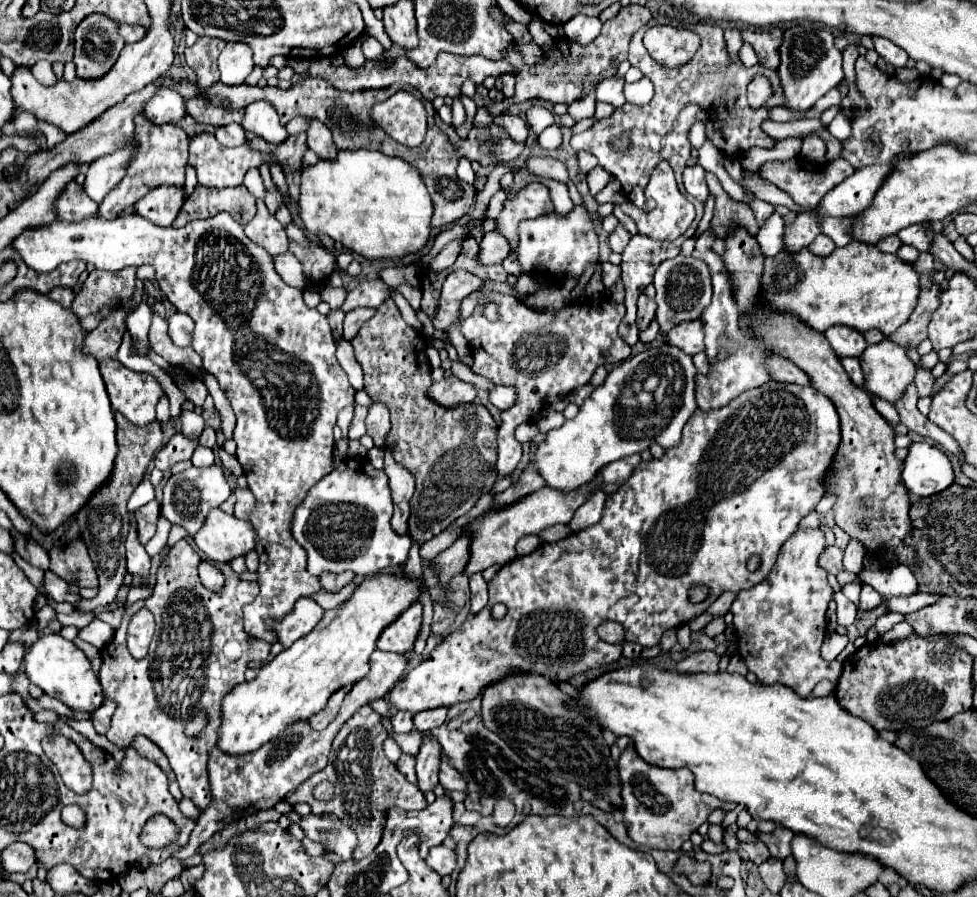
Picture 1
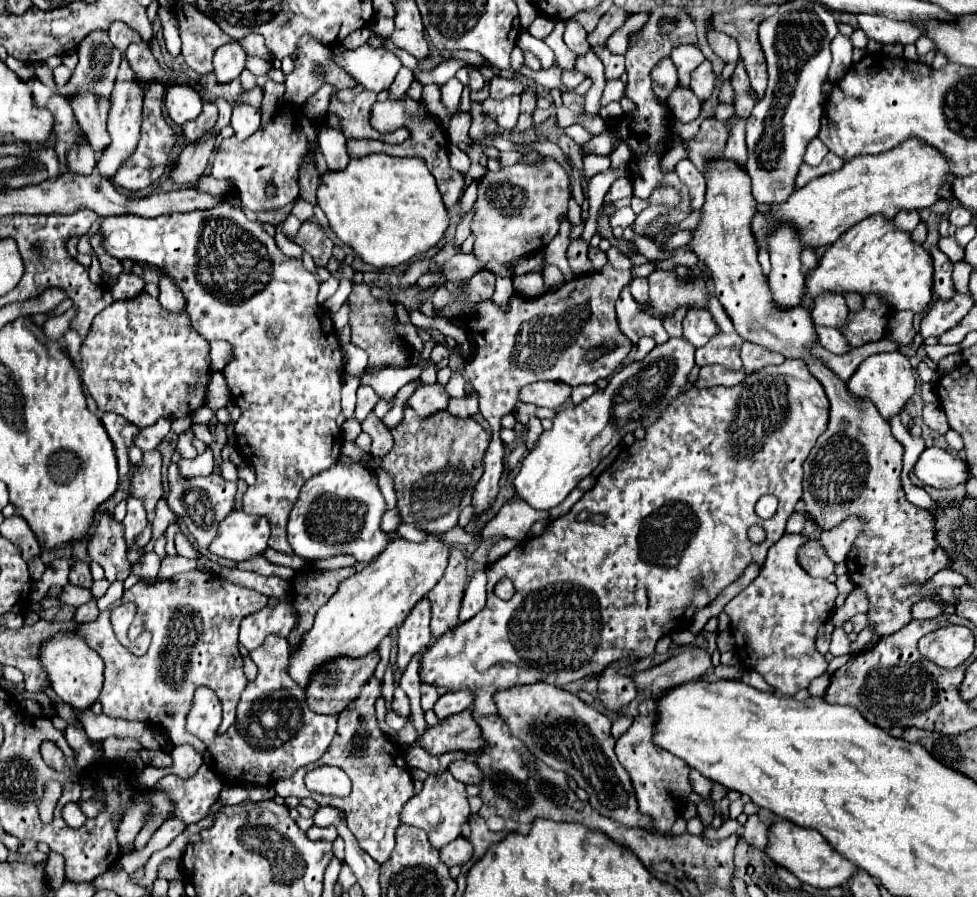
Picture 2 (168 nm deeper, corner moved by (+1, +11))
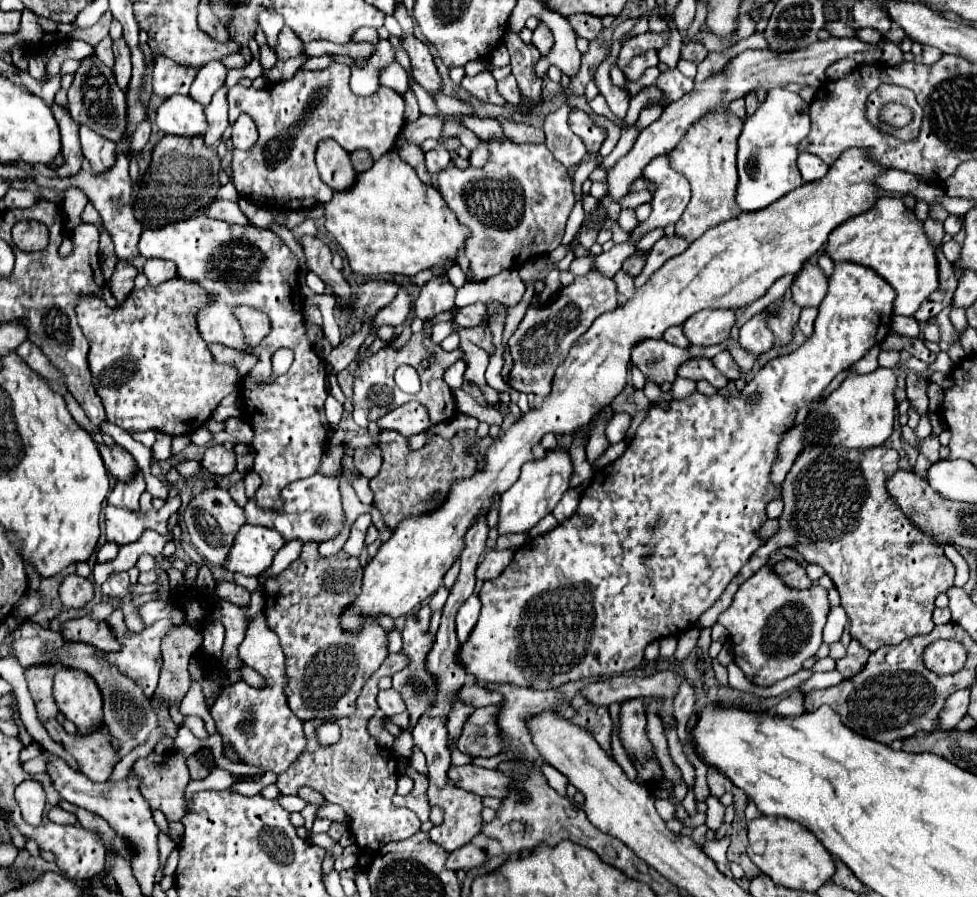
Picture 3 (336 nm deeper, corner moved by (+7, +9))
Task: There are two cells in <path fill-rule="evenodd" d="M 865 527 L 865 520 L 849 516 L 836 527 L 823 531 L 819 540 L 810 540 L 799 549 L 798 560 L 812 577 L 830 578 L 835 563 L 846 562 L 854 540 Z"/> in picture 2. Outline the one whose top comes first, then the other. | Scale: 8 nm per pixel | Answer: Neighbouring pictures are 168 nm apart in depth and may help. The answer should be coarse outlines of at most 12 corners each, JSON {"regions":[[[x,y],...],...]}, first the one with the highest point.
{"regions":[[[849,516],[819,540],[835,563],[846,562],[865,520]],[[820,540],[799,549],[798,560],[812,577],[830,578],[835,561]]]}

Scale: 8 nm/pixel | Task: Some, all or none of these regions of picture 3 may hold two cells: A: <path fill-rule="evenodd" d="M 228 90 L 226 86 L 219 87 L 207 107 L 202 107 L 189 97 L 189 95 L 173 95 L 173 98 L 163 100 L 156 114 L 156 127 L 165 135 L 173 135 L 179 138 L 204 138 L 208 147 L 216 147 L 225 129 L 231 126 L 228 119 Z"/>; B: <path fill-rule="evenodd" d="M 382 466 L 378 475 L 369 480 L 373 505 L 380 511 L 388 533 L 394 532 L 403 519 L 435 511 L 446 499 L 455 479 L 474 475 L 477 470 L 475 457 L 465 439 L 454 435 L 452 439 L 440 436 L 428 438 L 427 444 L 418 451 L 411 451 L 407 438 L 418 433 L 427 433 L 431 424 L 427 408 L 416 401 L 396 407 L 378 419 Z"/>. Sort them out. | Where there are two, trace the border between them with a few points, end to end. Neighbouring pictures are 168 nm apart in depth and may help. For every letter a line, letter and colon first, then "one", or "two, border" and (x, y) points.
A: two, border (205, 107), (203, 112), (206, 120), (206, 129), (203, 136)
B: two, border (380, 431), (393, 430), (407, 437)

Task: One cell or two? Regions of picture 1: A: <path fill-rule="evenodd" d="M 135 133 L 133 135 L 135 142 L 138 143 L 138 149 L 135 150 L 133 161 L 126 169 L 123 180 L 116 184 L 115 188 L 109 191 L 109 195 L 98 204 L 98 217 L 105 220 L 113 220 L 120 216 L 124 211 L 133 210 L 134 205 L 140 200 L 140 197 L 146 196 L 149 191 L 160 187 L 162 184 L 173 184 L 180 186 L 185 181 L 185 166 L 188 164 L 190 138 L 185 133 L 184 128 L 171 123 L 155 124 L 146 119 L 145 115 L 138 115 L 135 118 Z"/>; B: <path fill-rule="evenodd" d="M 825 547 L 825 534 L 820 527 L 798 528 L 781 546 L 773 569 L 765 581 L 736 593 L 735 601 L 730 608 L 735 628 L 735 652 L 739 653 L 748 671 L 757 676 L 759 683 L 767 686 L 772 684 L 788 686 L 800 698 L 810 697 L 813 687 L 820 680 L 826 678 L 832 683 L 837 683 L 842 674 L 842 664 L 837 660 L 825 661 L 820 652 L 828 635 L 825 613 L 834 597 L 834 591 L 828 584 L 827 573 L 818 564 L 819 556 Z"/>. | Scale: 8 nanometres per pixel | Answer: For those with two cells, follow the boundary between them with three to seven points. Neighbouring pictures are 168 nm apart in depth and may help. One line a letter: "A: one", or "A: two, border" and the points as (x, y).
A: one
B: one

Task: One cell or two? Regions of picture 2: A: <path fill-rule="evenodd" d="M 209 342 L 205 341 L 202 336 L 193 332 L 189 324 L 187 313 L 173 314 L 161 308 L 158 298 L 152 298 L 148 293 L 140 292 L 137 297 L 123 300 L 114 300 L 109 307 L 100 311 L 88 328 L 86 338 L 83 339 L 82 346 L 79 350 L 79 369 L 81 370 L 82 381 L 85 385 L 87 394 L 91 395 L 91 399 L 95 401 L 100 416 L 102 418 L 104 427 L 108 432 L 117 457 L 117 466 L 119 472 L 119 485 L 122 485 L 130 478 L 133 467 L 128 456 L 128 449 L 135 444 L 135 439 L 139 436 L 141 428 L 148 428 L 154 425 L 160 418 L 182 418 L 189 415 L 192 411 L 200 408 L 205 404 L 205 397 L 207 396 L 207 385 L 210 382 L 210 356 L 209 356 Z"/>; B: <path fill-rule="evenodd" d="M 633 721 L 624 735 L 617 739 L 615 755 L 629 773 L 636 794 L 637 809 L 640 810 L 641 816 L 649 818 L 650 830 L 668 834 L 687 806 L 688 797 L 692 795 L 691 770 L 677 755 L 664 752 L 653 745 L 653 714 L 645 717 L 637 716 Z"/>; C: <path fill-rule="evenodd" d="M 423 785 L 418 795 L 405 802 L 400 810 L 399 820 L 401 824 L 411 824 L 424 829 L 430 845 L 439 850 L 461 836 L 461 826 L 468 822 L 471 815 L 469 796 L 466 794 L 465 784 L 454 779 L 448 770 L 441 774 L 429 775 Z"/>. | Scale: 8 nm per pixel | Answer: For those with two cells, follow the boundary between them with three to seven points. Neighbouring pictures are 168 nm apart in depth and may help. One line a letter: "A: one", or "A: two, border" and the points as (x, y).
A: two, border (100, 412), (103, 410), (117, 412), (140, 428)
B: one
C: one

